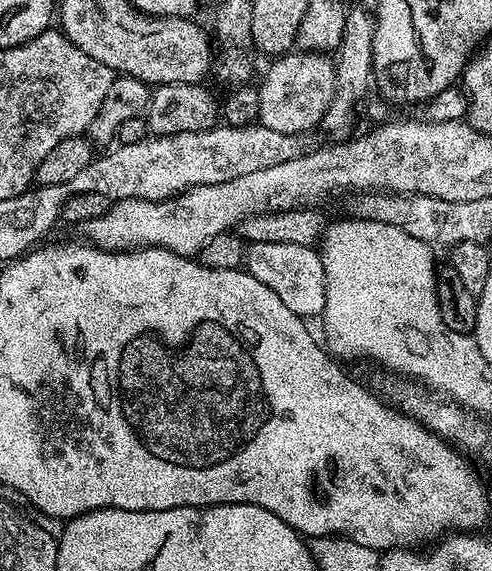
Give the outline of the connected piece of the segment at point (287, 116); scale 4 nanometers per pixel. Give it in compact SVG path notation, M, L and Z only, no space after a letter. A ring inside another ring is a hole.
M294 49L278 55L265 71L265 80L259 83L260 126L279 133L304 136L313 126L324 120L331 105L335 85L334 60L320 51Z

